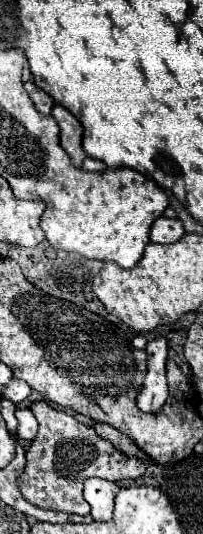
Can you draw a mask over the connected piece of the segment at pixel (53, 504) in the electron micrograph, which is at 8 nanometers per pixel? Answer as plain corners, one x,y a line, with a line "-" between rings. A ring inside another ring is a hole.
33,402
31,412
39,420
39,434
27,448
27,464
23,474
17,478
23,498
39,508
63,510
73,514
89,514
89,504
83,498
83,482
91,476
103,480
129,480
139,478
145,472
145,464
135,458
119,452
109,440
97,436
97,432
79,422
73,414
55,410
47,402

